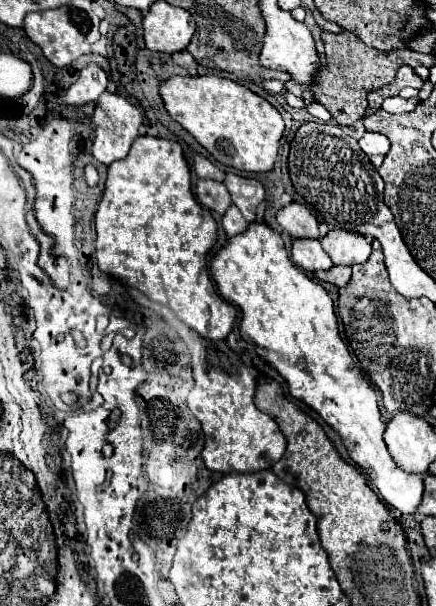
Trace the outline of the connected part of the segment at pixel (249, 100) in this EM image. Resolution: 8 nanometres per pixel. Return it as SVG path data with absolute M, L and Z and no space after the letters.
M218 74L172 76L160 82L160 96L170 118L182 124L218 162L244 172L272 170L284 120L266 98Z

